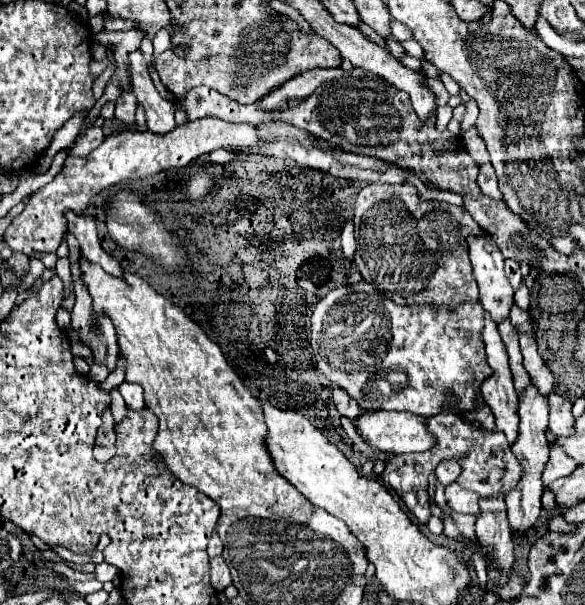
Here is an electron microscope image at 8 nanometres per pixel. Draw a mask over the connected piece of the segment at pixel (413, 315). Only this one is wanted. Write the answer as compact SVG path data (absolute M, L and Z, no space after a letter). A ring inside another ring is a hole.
M365 280L353 286L331 290L325 298L317 302L311 314L311 334L349 334L349 340L315 340L321 342L323 346L317 352L317 366L327 376L329 382L345 388L361 408L411 410L413 414L419 416L433 416L443 412L447 390L455 392L461 400L465 400L453 406L455 412L473 410L477 390L481 382L491 374L483 352L483 340L479 334L481 328L483 328L483 308L479 302L461 304L453 312L447 308L431 310L429 306L397 306ZM393 372L403 372L407 376L407 386L389 384L391 378L395 376Z

